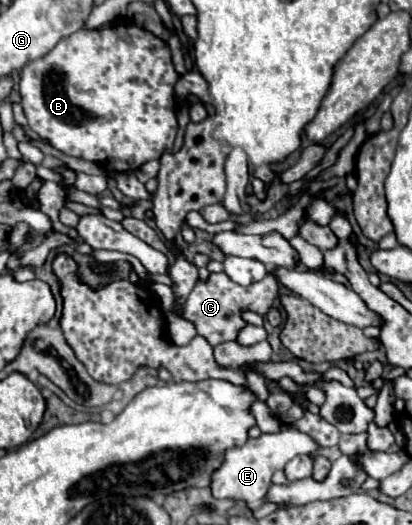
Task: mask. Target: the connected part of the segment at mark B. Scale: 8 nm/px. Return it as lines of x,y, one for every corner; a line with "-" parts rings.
125,19
125,23
113,23
103,29
81,27
73,35
63,37
49,53
25,65
19,81
21,107
31,131
61,153
99,163
107,171
127,173
173,149
177,135
173,87
177,79
167,43

